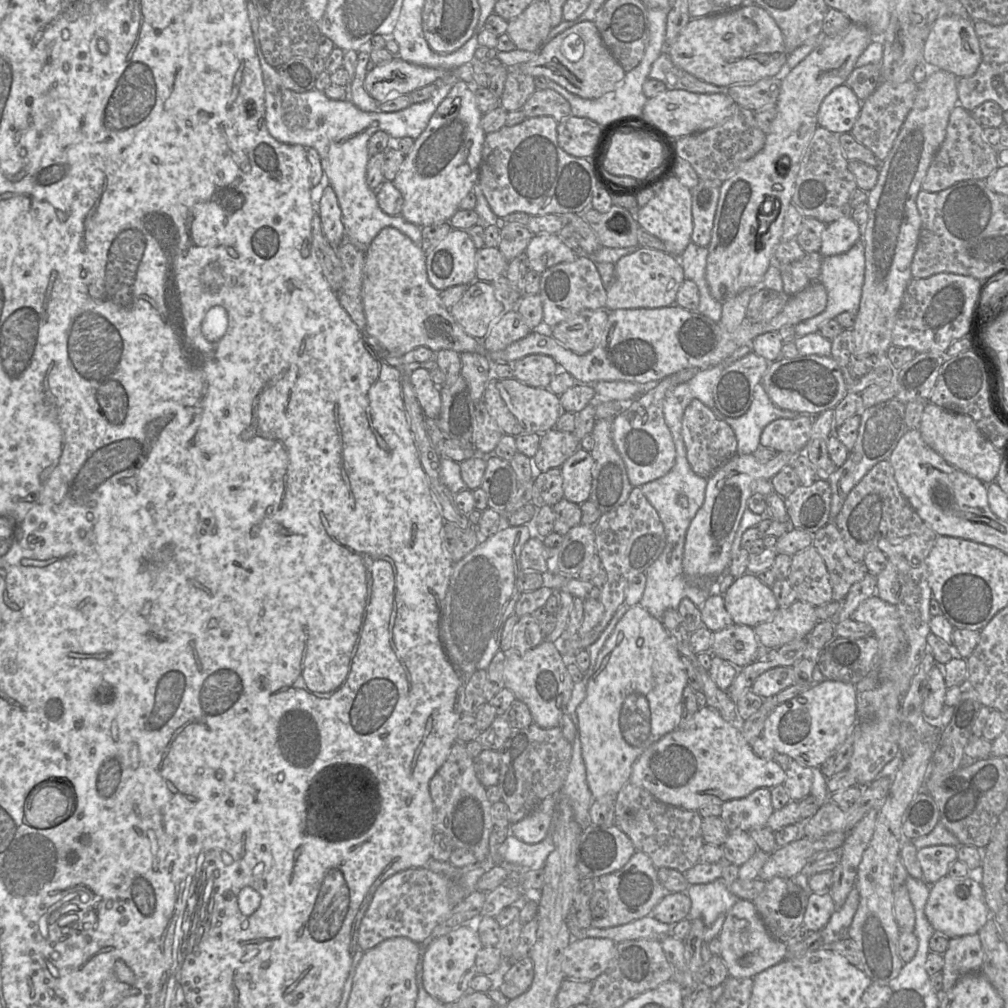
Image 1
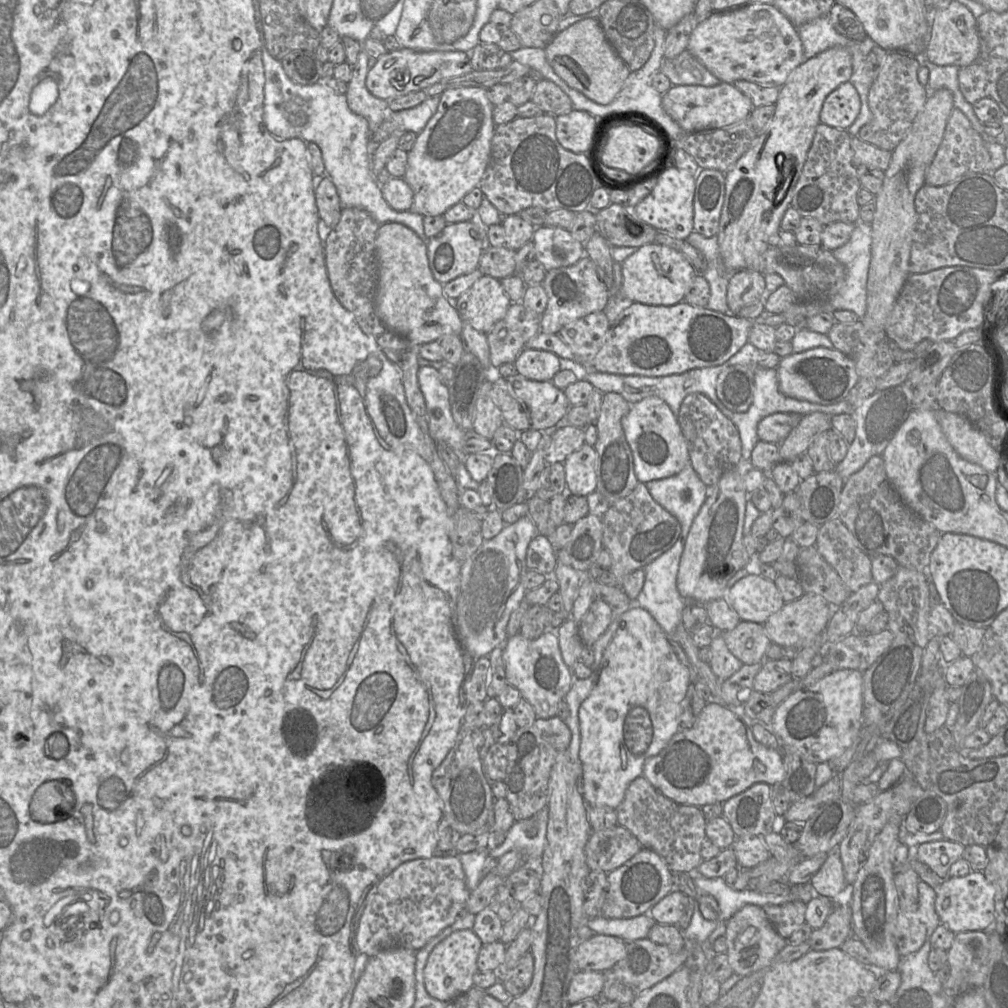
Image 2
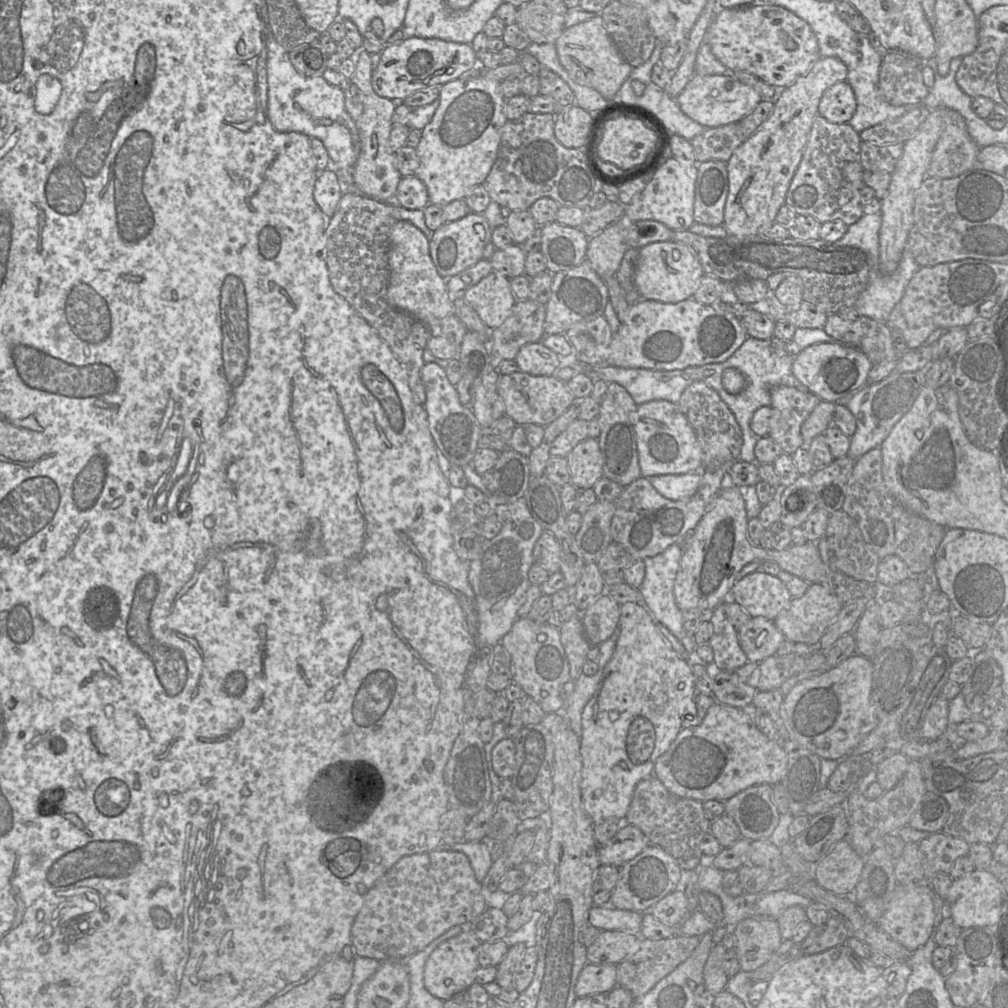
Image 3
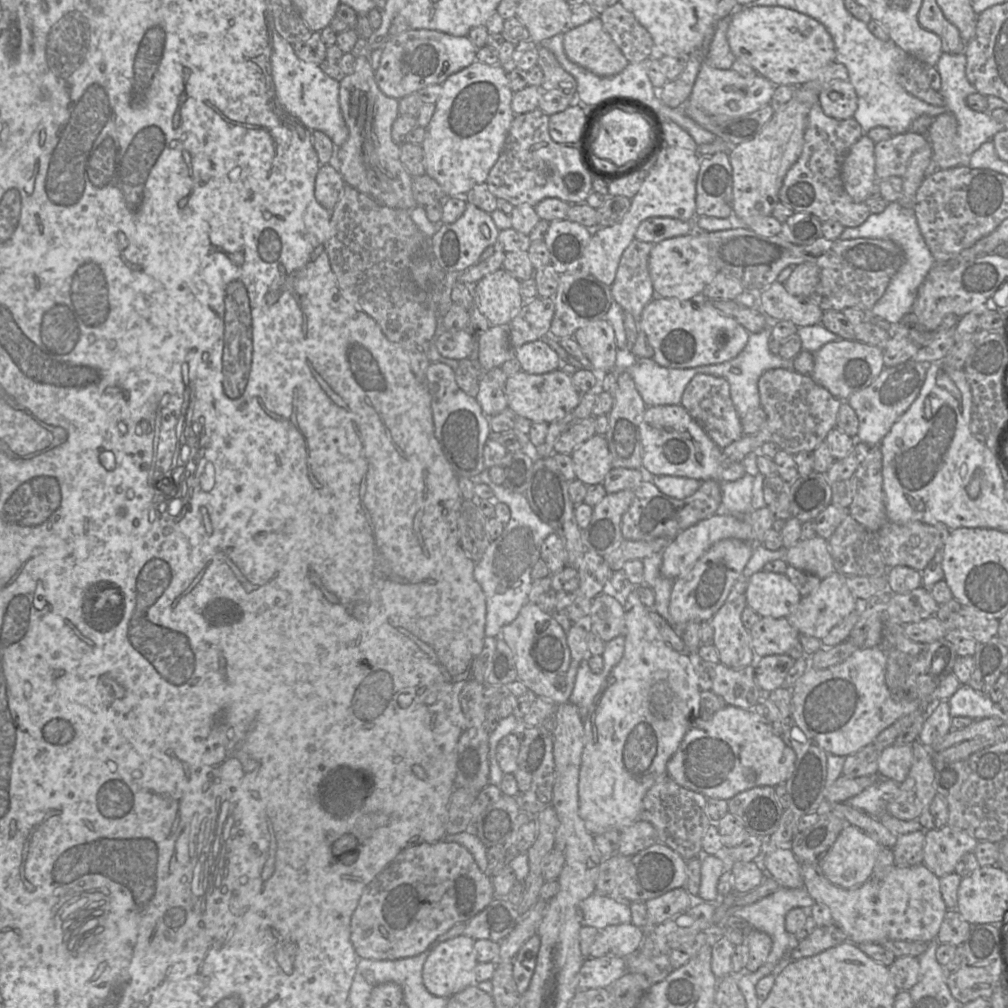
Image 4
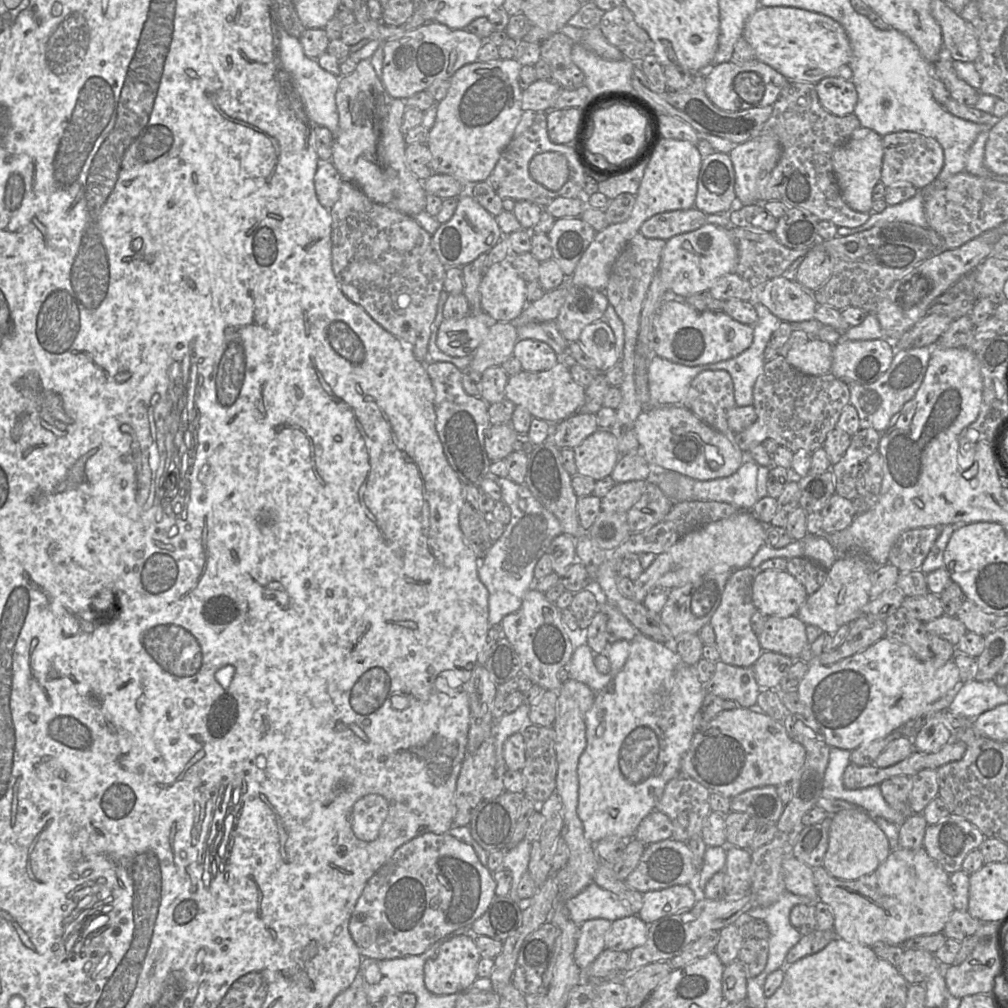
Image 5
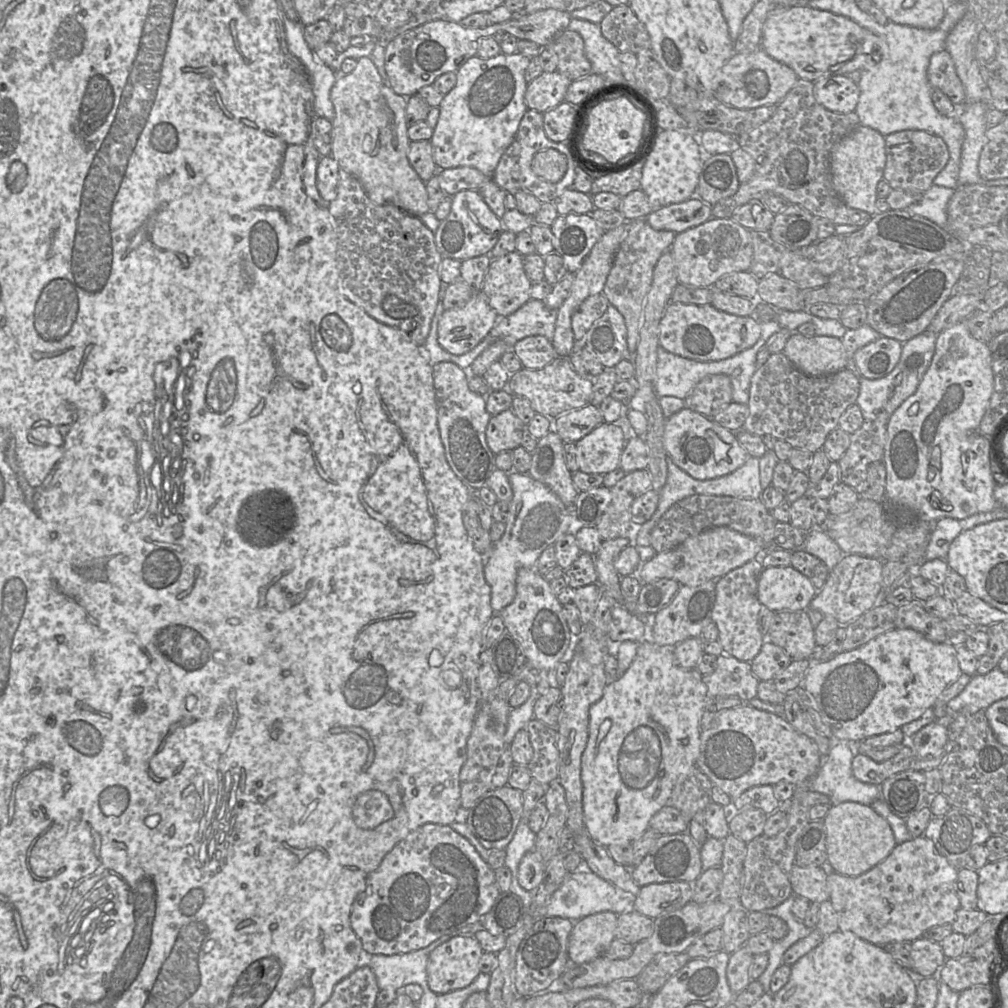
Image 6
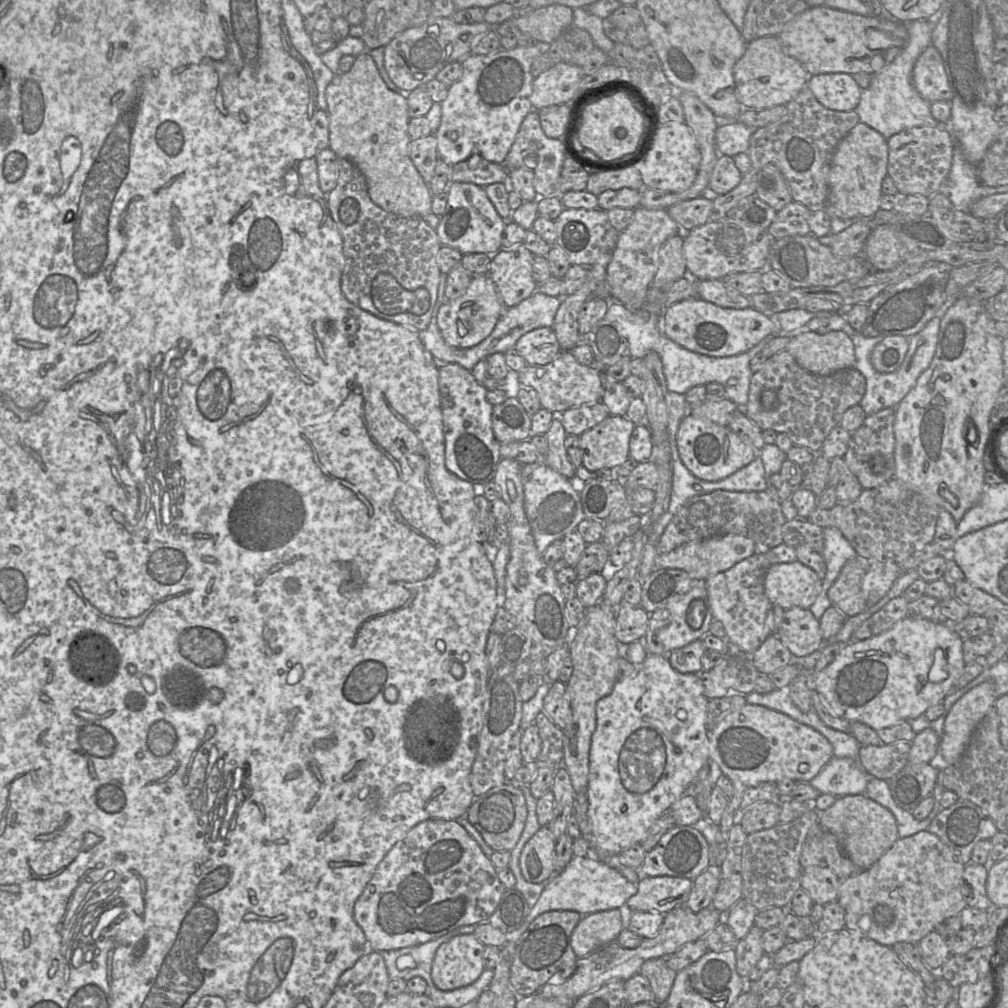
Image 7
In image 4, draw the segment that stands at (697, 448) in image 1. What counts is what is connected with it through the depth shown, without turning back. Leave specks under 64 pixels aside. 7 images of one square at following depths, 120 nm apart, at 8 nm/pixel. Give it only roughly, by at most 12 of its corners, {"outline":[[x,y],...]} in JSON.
{"outline":[[696,374],[680,404],[720,449],[744,435],[722,377]]}

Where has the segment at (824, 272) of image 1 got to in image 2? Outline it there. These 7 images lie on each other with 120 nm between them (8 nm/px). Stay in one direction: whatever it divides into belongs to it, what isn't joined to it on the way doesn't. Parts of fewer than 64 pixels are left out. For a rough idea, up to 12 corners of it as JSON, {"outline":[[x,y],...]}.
{"outline":[[857,222],[832,251],[845,280],[827,302],[831,312],[866,313],[871,226]]}

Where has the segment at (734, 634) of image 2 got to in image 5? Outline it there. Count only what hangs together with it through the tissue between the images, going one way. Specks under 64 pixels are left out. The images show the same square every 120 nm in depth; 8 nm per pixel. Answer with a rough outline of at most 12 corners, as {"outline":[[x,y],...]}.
{"outline":[[797,615],[770,616],[758,640],[763,651],[798,660],[810,647]]}

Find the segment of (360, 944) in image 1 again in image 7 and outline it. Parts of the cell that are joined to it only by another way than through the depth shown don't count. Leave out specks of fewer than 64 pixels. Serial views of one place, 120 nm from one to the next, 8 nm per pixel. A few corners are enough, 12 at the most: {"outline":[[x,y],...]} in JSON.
{"outline":[[422,821],[354,904],[368,950],[488,922],[505,886],[456,821]]}

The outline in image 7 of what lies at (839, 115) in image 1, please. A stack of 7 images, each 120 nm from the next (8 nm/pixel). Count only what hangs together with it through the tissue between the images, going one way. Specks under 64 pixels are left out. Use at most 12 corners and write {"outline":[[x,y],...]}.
{"outline":[[847,73],[809,77],[826,108],[852,111],[862,89]]}

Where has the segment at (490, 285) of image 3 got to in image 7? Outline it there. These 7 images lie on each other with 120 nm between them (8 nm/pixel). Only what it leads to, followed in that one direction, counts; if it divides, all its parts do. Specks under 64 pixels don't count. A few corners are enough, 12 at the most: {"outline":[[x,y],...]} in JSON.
{"outline":[[524,244],[493,254],[488,274],[506,308],[537,291]]}

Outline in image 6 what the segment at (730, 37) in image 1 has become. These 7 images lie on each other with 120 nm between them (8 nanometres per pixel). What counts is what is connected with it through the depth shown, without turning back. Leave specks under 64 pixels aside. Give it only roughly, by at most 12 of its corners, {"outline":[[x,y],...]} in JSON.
{"outline":[[776,6],[761,48],[812,83],[870,69],[880,39],[809,6]]}

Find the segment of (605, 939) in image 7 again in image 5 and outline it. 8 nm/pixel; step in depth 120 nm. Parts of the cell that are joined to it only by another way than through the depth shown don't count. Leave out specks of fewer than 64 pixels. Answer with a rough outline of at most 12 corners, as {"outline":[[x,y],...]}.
{"outline":[[612,921],[579,926],[574,960],[586,970],[605,948]]}

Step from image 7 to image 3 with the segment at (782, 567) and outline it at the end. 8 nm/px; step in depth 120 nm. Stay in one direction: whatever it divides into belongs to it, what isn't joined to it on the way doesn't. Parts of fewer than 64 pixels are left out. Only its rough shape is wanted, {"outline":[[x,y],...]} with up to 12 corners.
{"outline":[[755,571],[729,599],[752,618],[774,620],[792,596],[777,576]]}

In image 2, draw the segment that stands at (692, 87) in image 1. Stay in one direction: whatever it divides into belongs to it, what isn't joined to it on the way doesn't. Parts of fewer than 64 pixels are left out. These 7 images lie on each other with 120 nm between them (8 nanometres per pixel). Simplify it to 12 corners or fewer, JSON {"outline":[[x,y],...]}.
{"outline":[[687,50],[664,59],[674,86],[721,83]]}

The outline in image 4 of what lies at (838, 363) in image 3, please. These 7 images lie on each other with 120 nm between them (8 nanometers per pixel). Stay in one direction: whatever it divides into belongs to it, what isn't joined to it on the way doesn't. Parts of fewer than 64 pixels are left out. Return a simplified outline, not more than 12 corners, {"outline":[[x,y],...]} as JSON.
{"outline":[[840,339],[814,353],[812,379],[846,401],[884,369],[883,349]]}

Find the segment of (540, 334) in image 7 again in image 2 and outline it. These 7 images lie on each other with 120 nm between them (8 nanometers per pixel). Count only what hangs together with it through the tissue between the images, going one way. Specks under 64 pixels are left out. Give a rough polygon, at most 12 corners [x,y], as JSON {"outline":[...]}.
{"outline":[[524,349],[517,373],[533,381],[552,381],[560,371],[553,352]]}

